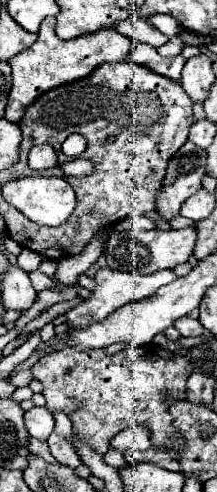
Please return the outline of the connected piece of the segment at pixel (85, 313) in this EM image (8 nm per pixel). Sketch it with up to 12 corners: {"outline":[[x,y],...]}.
{"outline":[[100,268],[86,302],[66,312],[72,330],[174,282],[174,270],[142,276]]}

